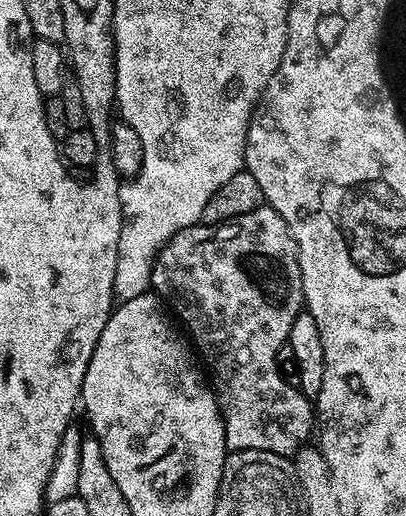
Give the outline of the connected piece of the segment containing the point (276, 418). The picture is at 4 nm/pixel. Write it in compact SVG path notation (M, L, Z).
M265 203L259 209L250 211L246 215L238 215L234 219L224 222L222 225L206 225L201 223L178 231L157 253L156 261L152 265L150 285L156 296L167 302L171 312L177 318L180 316L188 324L189 330L187 329L187 332L190 334L190 337L190 332L192 332L193 338L191 337L191 340L194 342L202 361L202 356L204 356L205 362L203 361L203 364L206 366L206 369L206 364L208 364L209 370L207 369L207 372L210 374L210 384L216 394L216 401L220 405L220 414L224 420L226 443L229 450L257 449L258 451L270 451L274 455L291 458L299 449L305 448L309 444L308 436L311 433L313 436L314 433L313 402L305 397L293 382L286 380L276 366L276 356L280 348L288 344L290 327L294 323L294 319L298 319L298 315L305 308L304 288L302 287L302 275L300 274L300 260L298 259L298 250L296 250L296 240L292 238L292 232L286 227L282 215L278 215L278 211L274 211Z

